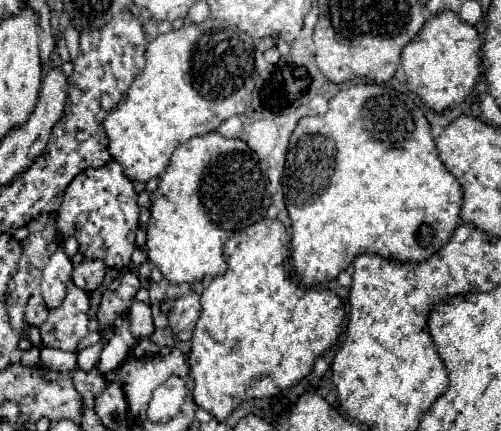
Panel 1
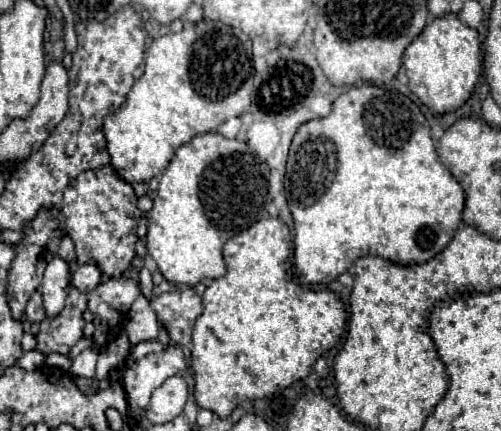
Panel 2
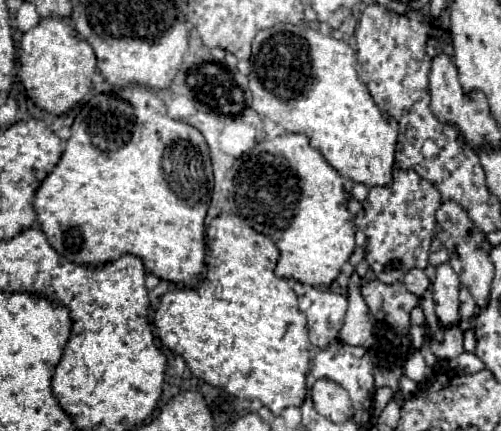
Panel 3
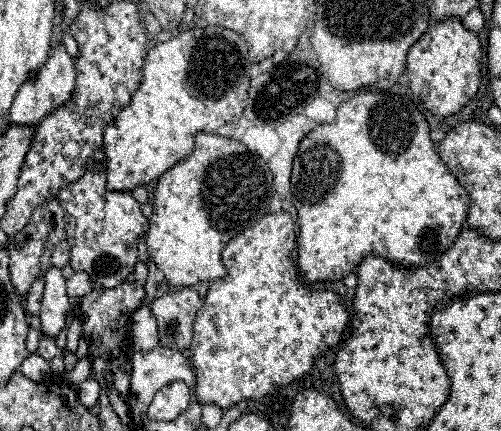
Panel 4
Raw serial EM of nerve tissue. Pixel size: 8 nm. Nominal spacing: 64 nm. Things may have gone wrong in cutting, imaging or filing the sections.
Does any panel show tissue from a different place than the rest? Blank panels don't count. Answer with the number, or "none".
none

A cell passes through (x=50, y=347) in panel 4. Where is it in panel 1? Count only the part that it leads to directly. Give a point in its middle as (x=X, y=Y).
(x=66, y=327)

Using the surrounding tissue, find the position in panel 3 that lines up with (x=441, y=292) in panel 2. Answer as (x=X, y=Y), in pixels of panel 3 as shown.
(x=59, y=292)

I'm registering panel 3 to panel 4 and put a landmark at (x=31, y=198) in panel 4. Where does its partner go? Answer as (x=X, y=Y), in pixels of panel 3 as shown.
(x=469, y=198)

